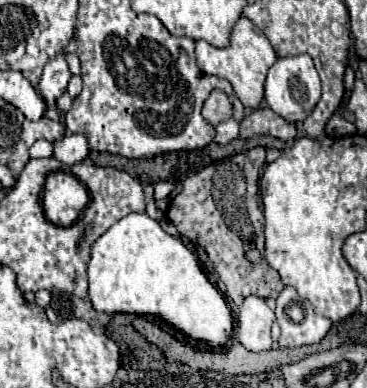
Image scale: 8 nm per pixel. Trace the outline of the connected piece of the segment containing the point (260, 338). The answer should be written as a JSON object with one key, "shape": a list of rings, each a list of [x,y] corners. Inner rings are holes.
{"shape":[[[248,296],[238,312],[238,342],[252,352],[262,352],[272,348],[270,326],[274,322],[274,312],[268,308],[264,298]]]}

